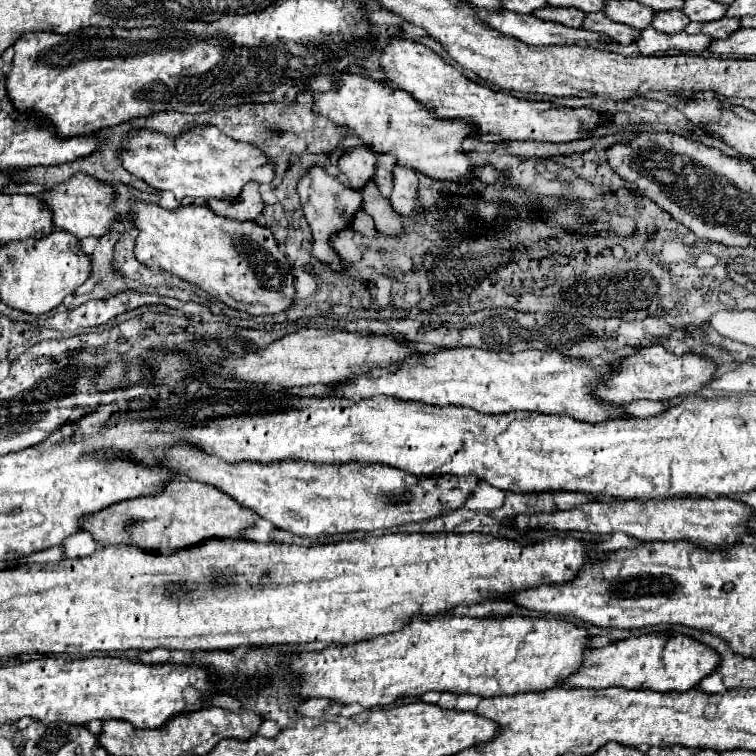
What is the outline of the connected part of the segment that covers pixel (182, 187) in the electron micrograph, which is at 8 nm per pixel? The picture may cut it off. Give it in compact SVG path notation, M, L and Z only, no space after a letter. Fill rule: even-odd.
M195 127L177 139L169 139L163 133L137 129L129 133L133 151L123 151L123 167L135 177L143 179L157 191L171 191L177 199L227 199L233 201L241 195L241 189L249 183L271 183L275 177L275 165L253 145L233 141L217 127Z

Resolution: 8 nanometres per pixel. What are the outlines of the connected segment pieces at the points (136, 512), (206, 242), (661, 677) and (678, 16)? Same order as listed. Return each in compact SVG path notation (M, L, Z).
M171 479L163 485L161 493L109 505L97 513L81 517L79 525L83 531L91 533L91 537L101 547L115 543L127 543L127 545L135 543L147 551L171 553L207 541L211 537L221 537L221 539L241 537L239 531L251 527L255 519L257 513L251 513L251 509L241 507L237 501L233 501L229 495L215 489L213 485L191 479L187 481Z
M135 203L135 225L139 237L135 243L135 257L151 269L169 271L203 291L227 307L247 311L249 315L275 315L287 311L295 299L295 279L287 257L279 251L273 233L253 221L239 223L235 219L215 215L207 205L185 205L177 211L167 211L155 203Z
M657 633L629 637L607 647L583 651L583 663L579 671L565 679L571 687L585 689L605 689L605 687L625 687L625 689L651 689L659 693L667 691L689 691L703 677L715 671L719 665L719 655L695 641L693 637L681 633Z
M659 11L653 19L653 29L661 33L681 33L689 25L689 19L683 11Z

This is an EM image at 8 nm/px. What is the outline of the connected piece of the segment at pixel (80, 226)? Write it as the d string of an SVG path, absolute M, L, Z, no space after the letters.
M75 175L65 183L53 185L51 193L45 195L45 203L53 209L53 219L55 219L55 227L61 231L69 231L73 235L77 235L79 239L83 237L101 237L103 233L111 231L111 225L117 223L117 213L115 209L111 209L111 203L115 199L115 191L109 183L103 183L95 177L89 175Z

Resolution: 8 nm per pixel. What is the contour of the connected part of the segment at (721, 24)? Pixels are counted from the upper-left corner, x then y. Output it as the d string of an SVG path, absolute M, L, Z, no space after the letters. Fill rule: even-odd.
M723 17L715 23L703 23L703 29L701 33L705 35L711 35L715 39L727 39L727 35L733 35L735 31L739 31L741 19L735 19L735 17Z

